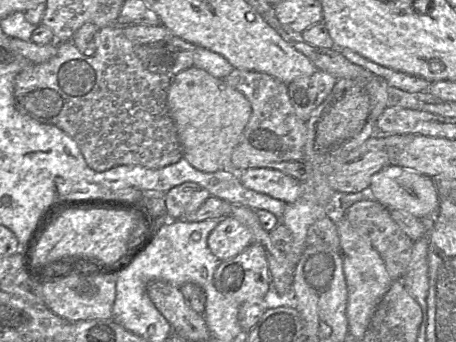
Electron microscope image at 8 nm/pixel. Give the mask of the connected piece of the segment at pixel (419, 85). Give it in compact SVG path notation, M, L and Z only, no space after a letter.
M339 49L342 56L349 62L356 64L372 74L383 78L387 84L391 87L397 88L406 92L425 92L429 87L429 82L423 78L415 77L398 71L394 71L390 68L376 64L358 53L353 52L350 49Z

